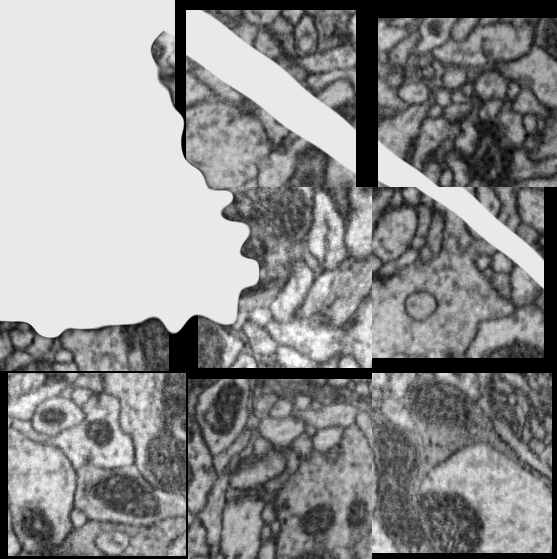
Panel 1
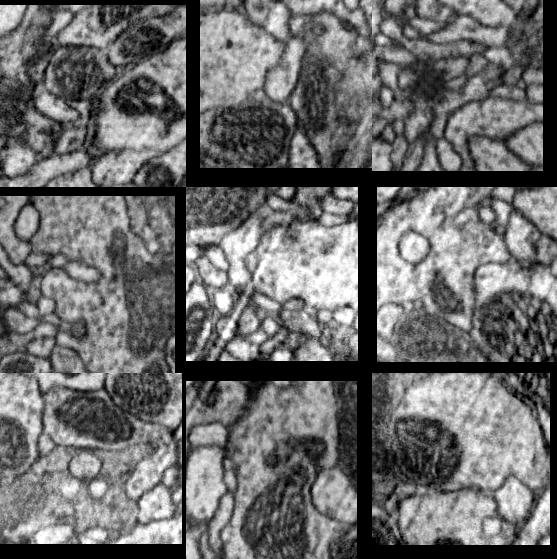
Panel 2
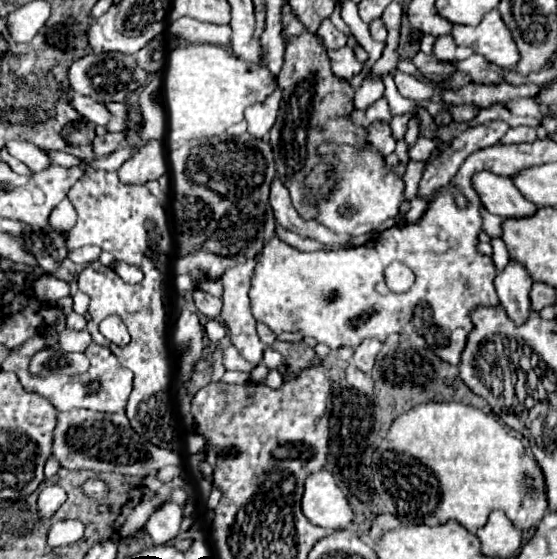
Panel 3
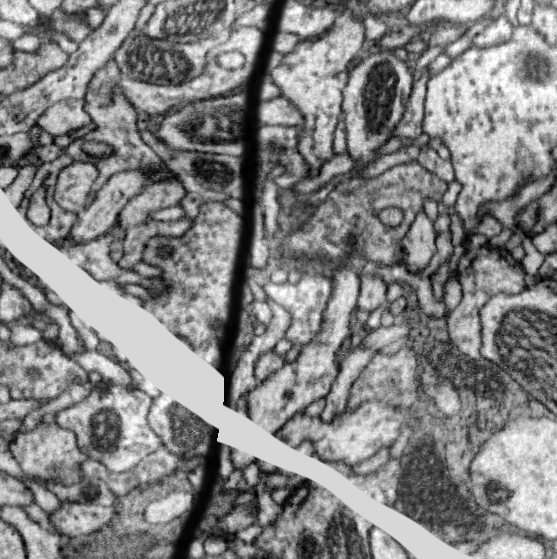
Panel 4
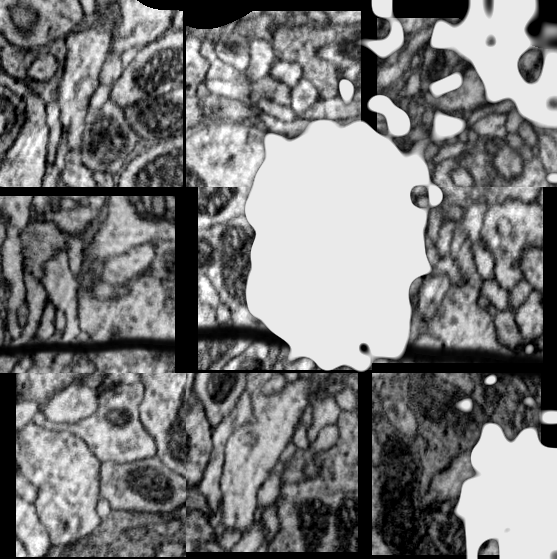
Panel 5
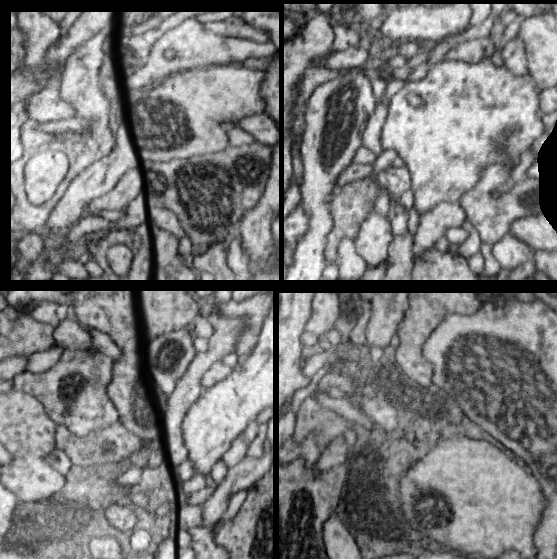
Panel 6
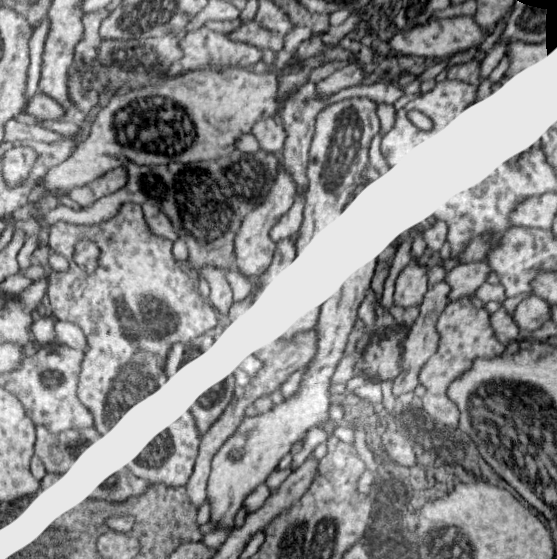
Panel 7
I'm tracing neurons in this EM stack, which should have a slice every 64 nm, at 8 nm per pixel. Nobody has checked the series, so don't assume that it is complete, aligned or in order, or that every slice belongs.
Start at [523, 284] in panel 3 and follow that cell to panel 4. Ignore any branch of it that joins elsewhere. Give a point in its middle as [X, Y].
[553, 239]

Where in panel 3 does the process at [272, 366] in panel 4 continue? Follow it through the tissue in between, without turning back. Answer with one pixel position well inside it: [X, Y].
[236, 281]

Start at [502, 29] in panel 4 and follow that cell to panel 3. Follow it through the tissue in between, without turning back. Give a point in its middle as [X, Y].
[445, 49]

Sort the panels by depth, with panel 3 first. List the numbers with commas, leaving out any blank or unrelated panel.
3, 2, 1, 5, 7, 6, 4

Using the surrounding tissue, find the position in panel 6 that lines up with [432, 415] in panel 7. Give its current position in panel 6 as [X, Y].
[408, 372]

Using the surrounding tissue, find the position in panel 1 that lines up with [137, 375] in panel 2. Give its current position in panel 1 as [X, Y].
[166, 453]

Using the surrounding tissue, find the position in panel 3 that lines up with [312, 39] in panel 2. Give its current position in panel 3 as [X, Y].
[298, 74]

